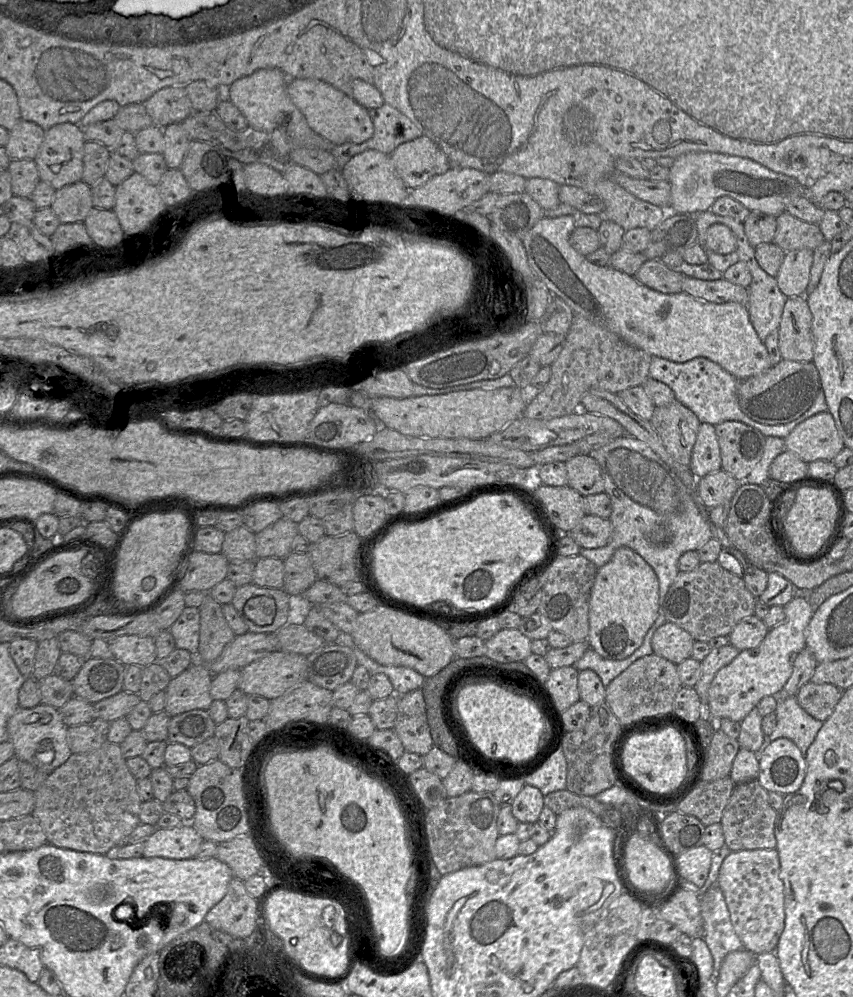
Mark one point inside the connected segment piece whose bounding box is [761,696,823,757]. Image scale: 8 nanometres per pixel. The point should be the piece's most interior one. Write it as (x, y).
(793, 722)

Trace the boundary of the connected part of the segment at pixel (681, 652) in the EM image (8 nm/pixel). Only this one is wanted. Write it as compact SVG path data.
M672 622L660 626L652 637L654 654L679 665L692 657L694 638L683 628Z

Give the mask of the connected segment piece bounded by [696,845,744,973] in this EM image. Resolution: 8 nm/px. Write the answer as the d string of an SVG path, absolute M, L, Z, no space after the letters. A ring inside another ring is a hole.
M725 845L713 851L711 867L703 887L696 892L700 901L703 919L703 940L708 946L715 973L720 969L724 957L733 951L744 949L734 931L723 893L717 883L723 860L732 851Z

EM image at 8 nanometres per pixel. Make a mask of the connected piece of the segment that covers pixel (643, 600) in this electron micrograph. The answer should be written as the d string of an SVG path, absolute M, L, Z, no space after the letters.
M619 547L612 558L598 568L589 599L590 648L603 658L622 660L643 643L659 614L659 581L652 567L634 550Z

